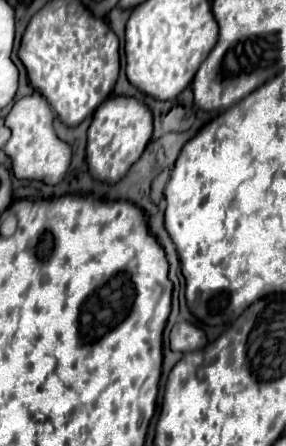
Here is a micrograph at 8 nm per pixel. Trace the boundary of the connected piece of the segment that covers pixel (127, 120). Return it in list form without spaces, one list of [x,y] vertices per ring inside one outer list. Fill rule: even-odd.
[[[110,96],[106,102],[102,102],[102,106],[98,106],[88,128],[86,160],[92,178],[106,184],[120,182],[128,174],[132,164],[142,156],[150,138],[152,138],[152,112],[148,110],[148,106],[144,106],[136,98]]]

